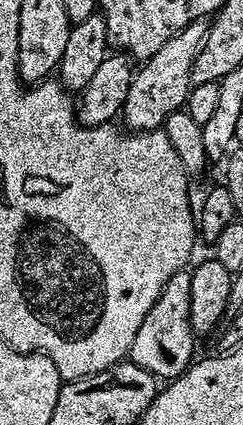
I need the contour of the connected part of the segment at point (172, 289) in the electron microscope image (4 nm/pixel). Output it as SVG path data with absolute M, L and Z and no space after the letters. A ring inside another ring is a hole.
M186 269L177 271L164 285L160 297L152 305L148 317L144 317L140 329L136 329L136 337L130 346L129 362L140 365L140 369L152 373L162 381L176 379L185 373L195 358L196 336L190 324L191 297L192 277L190 271Z

